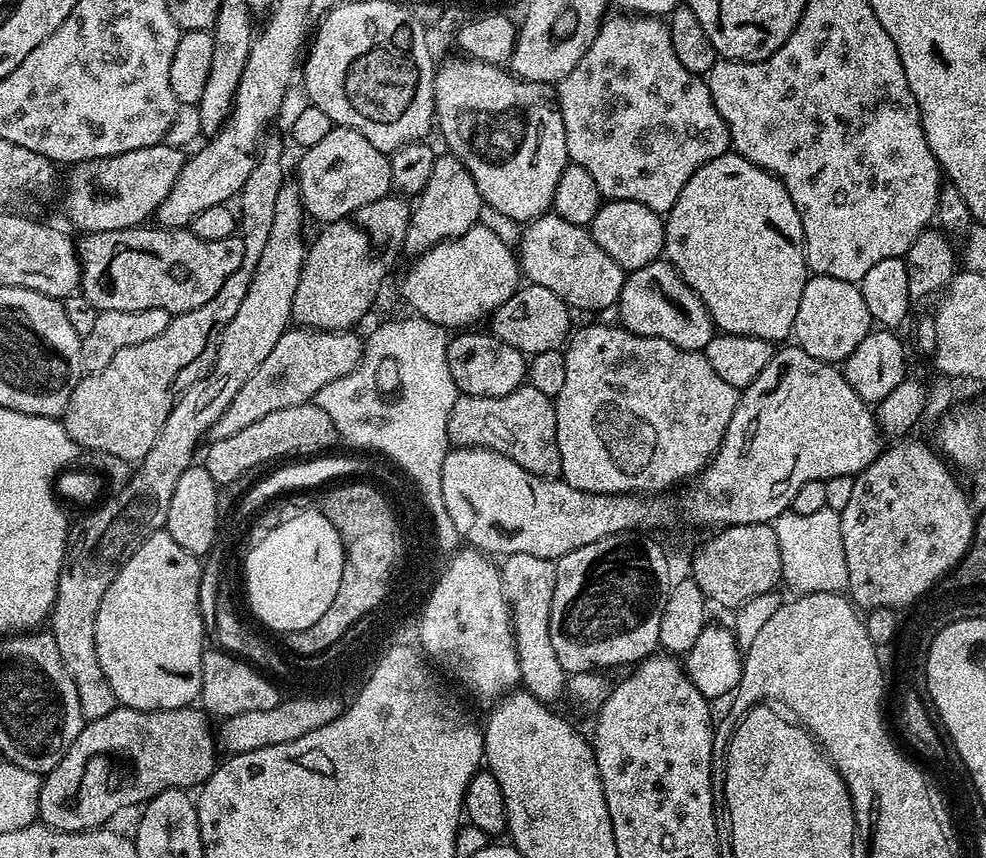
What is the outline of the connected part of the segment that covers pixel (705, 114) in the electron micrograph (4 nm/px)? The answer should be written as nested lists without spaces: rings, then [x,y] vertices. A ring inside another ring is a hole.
[[[616,15],[620,16],[605,19],[600,33],[590,42],[586,54],[582,54],[582,62],[558,85],[568,158],[594,178],[605,201],[642,202],[650,210],[667,214],[678,202],[682,186],[707,160],[729,151],[732,139],[722,114],[718,114],[718,106],[714,106],[707,79],[678,62],[667,23],[654,16]]]

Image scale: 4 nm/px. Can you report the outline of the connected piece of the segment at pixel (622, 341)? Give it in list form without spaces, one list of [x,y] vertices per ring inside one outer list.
[[[588,324],[585,328],[577,327],[571,333],[566,344],[564,357],[566,358],[566,382],[562,390],[554,397],[556,406],[556,433],[558,434],[558,454],[560,455],[560,476],[570,486],[583,492],[597,492],[610,494],[611,492],[634,492],[637,494],[660,494],[664,488],[672,488],[675,484],[683,485],[700,475],[700,471],[715,456],[724,440],[726,426],[730,426],[730,418],[734,418],[734,410],[740,401],[740,392],[730,382],[726,382],[712,369],[710,362],[703,352],[682,350],[666,338],[653,336],[639,336],[628,331],[623,326],[611,328],[608,324]]]

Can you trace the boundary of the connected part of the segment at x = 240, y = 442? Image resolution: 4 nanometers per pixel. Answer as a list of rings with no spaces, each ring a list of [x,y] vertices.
[[[314,402],[299,404],[298,406],[286,406],[286,410],[274,410],[274,414],[266,414],[266,418],[258,418],[246,430],[238,430],[238,434],[230,434],[230,438],[212,440],[209,443],[208,453],[202,457],[205,470],[214,478],[219,486],[226,482],[234,482],[234,478],[242,478],[246,470],[259,469],[260,464],[269,460],[276,462],[281,457],[276,448],[296,444],[300,438],[326,438],[330,436],[330,414],[322,410]]]

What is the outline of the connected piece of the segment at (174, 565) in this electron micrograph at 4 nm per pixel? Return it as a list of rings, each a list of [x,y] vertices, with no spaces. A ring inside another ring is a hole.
[[[167,530],[150,534],[138,550],[118,570],[110,590],[102,594],[102,606],[98,606],[98,618],[94,626],[94,638],[98,650],[98,662],[102,662],[102,674],[110,682],[117,701],[134,710],[157,712],[195,705],[202,690],[202,658],[206,651],[206,633],[202,626],[202,614],[198,610],[198,586],[202,564],[191,556]]]

